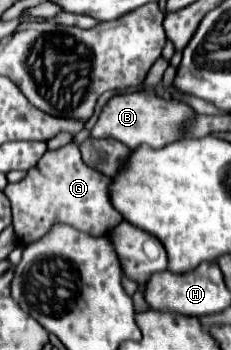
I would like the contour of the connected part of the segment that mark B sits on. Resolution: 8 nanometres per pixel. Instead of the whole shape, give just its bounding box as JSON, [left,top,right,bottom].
[91,92,195,150]

